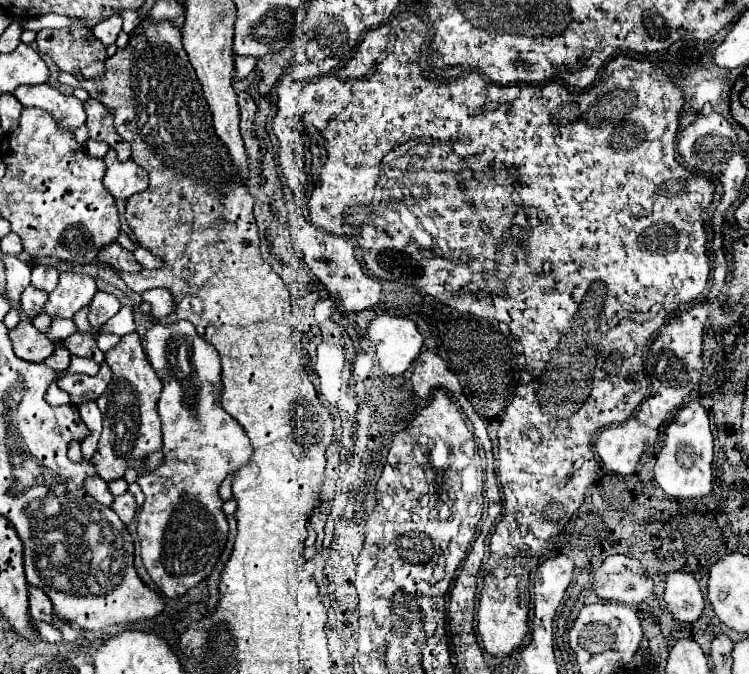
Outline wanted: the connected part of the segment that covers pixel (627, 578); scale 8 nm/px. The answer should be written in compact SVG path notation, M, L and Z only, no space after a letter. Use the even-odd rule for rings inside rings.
M609 555L595 571L593 591L607 601L637 605L651 595L653 579L639 561L625 555Z

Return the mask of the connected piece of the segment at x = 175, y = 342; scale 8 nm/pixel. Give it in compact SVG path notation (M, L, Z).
M177 321L171 325L153 323L145 333L145 353L163 379L163 391L159 399L159 419L163 427L163 463L155 471L147 471L145 459L129 459L127 467L137 471L137 483L145 493L145 505L139 511L137 535L141 541L141 559L153 579L153 583L175 599L203 581L215 567L219 555L227 543L227 517L221 511L223 501L217 493L221 481L235 475L251 459L251 445L241 431L239 423L221 407L221 363L219 353L207 341L203 341L189 321Z

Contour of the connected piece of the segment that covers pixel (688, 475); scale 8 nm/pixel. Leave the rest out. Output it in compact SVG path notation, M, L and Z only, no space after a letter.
M691 401L685 407L681 407L675 415L675 419L665 427L665 441L661 451L655 459L655 481L663 487L663 481L673 489L673 497L677 499L695 499L705 497L713 489L713 435L709 429L709 417L707 411L697 403Z

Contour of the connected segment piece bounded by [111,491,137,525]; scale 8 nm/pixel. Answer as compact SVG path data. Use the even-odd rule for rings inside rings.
M127 491L127 493L123 493L121 497L115 497L115 501L113 501L113 507L111 507L119 517L121 517L121 521L127 525L131 519L133 519L133 515L135 515L135 511L137 511L137 505L135 505L135 497Z

